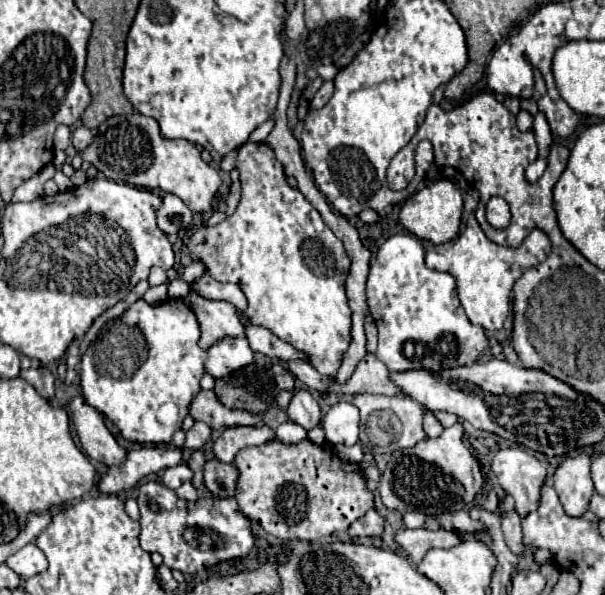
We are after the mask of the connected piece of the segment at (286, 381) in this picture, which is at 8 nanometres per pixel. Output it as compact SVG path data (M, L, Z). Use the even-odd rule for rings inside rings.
M276 362L276 364L272 366L272 374L274 374L276 386L278 386L280 390L290 390L290 388L294 388L294 376L292 376L292 372L288 372L288 370L284 368L284 364Z

